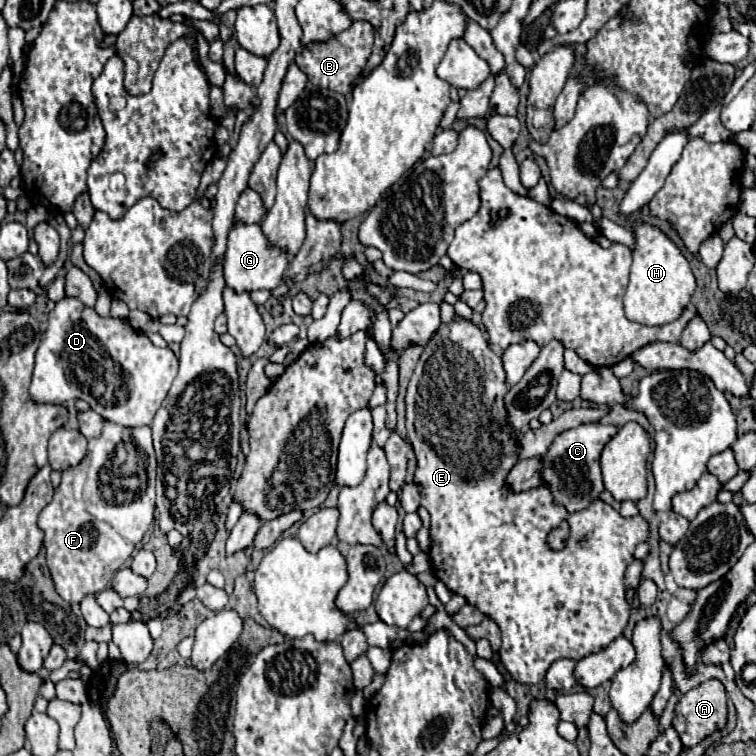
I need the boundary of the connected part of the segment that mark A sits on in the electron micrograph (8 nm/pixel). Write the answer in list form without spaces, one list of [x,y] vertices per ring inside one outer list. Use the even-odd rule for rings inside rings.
[[[710,679],[690,689],[676,705],[672,727],[678,731],[684,747],[694,747],[728,721],[726,689],[718,679]]]

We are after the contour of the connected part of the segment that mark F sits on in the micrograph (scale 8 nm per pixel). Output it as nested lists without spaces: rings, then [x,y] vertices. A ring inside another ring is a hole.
[[[104,419],[102,433],[88,441],[86,457],[62,471],[62,481],[54,489],[52,501],[42,509],[38,525],[44,531],[46,563],[56,587],[56,593],[70,603],[80,603],[86,595],[96,595],[110,585],[110,579],[130,559],[136,545],[142,541],[150,523],[154,521],[154,479],[156,479],[156,455],[152,447],[150,429],[128,429]],[[118,447],[124,449],[122,467],[114,459]]]

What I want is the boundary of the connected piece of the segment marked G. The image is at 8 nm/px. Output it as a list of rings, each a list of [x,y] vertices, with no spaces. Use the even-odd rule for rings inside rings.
[[[234,223],[228,235],[228,249],[224,253],[224,279],[236,293],[250,293],[258,289],[276,289],[286,269],[286,257],[280,249],[270,249],[260,225],[238,225]]]

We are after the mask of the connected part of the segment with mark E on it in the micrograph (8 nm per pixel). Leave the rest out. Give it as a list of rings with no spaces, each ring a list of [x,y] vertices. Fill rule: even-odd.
[[[456,319],[448,325],[442,325],[436,335],[432,335],[432,339],[428,341],[416,369],[414,375],[410,379],[408,385],[408,393],[406,393],[406,429],[408,429],[408,441],[414,447],[414,455],[418,459],[418,469],[414,473],[414,483],[420,485],[420,495],[422,495],[422,507],[428,509],[430,513],[430,563],[432,563],[432,573],[436,575],[436,579],[440,579],[452,593],[462,595],[472,607],[480,609],[484,615],[488,615],[490,619],[496,621],[496,625],[502,631],[502,647],[500,647],[500,659],[502,665],[508,669],[508,673],[512,675],[514,681],[524,683],[524,685],[534,685],[540,683],[548,671],[548,667],[558,661],[558,659],[582,659],[586,655],[598,653],[600,649],[608,647],[616,637],[622,635],[628,617],[630,617],[630,605],[624,599],[626,587],[624,587],[624,571],[626,567],[634,561],[634,549],[638,543],[646,541],[648,537],[648,523],[636,515],[636,517],[628,517],[624,519],[618,511],[614,511],[610,505],[606,505],[604,501],[592,501],[590,507],[582,509],[582,511],[566,511],[566,507],[556,505],[552,491],[542,485],[542,487],[534,487],[528,491],[520,491],[514,493],[508,485],[506,485],[506,475],[512,471],[512,467],[518,463],[518,453],[520,453],[520,443],[514,441],[514,435],[510,431],[508,425],[508,413],[504,407],[504,395],[508,393],[508,383],[506,383],[506,373],[504,373],[504,365],[498,353],[494,353],[494,349],[490,349],[486,337],[482,335],[482,331],[472,325],[472,321],[466,319]],[[562,519],[566,519],[570,523],[570,537],[566,541],[566,549],[562,551],[552,551],[546,545],[546,535],[550,529],[554,529]]]

